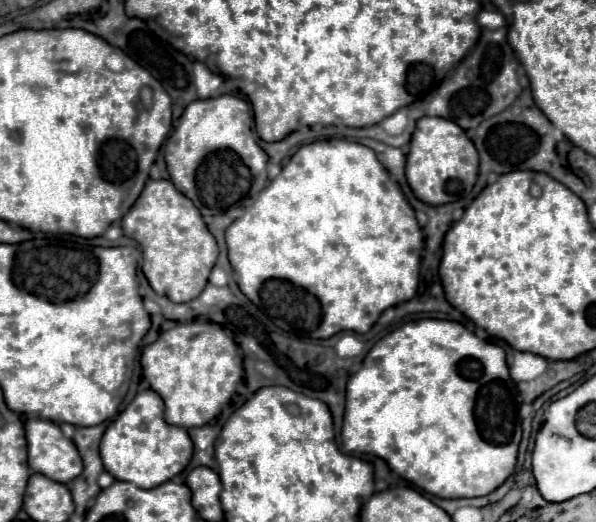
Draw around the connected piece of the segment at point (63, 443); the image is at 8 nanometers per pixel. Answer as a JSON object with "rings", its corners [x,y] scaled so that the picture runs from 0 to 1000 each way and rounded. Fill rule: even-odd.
{"rings":[[[50,801],[44,808],[44,845],[45,845],[45,885],[55,906],[74,908],[77,916],[87,916],[91,923],[111,927],[124,920],[138,904],[138,877],[121,843],[114,843],[97,812],[70,801]]]}

